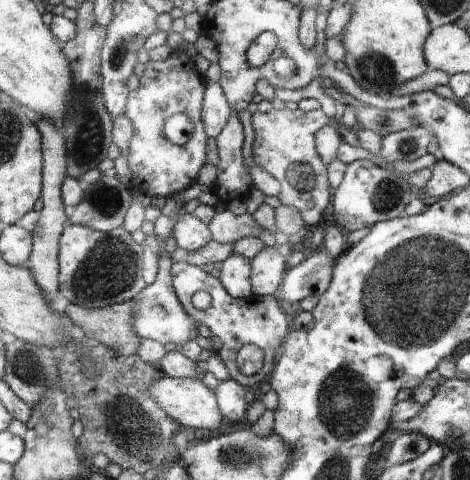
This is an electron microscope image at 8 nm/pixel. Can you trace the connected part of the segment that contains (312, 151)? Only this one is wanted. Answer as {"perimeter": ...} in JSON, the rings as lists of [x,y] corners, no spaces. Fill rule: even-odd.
{"perimeter":[[[285,108],[252,115],[254,161],[280,183],[280,203],[297,209],[307,228],[323,219],[331,201],[327,167],[321,161],[315,144],[315,133],[331,121],[321,108],[315,111]]]}

